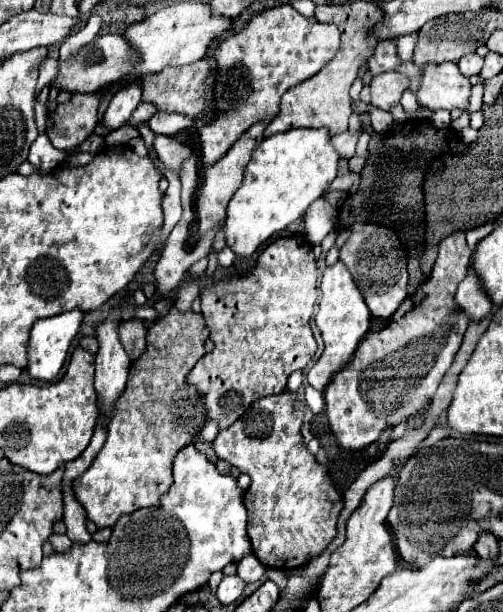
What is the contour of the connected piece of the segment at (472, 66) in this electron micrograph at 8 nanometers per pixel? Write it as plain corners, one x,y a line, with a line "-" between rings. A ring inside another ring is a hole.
465,55
459,59
459,69
465,77
479,75
481,67
483,67
483,57
479,57
479,55

